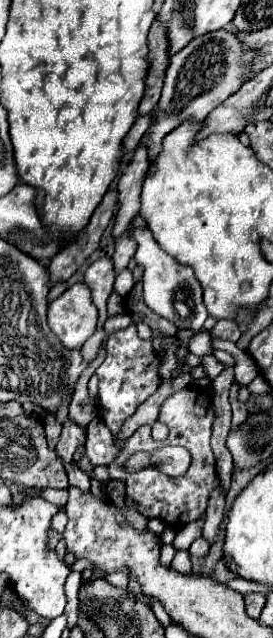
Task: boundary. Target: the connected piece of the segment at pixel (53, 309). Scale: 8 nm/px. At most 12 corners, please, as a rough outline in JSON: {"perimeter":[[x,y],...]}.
{"perimeter":[[84,283],[48,305],[48,325],[66,349],[82,349],[98,311]]}

